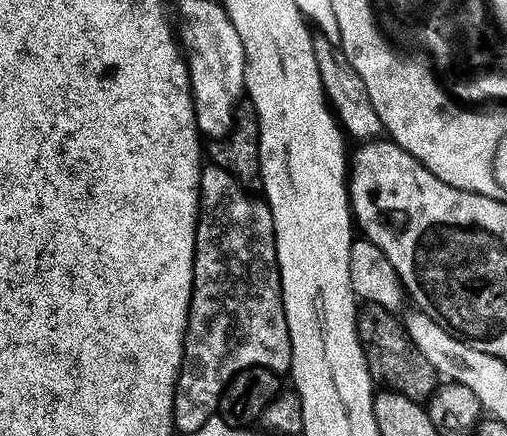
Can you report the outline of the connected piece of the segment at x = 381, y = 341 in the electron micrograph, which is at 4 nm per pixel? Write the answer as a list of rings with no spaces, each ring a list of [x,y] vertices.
[[[373,305],[363,306],[358,313],[358,340],[366,352],[370,376],[374,378],[375,384],[385,390],[395,391],[412,401],[425,404],[440,385],[436,369],[413,344],[405,322],[395,312]]]

